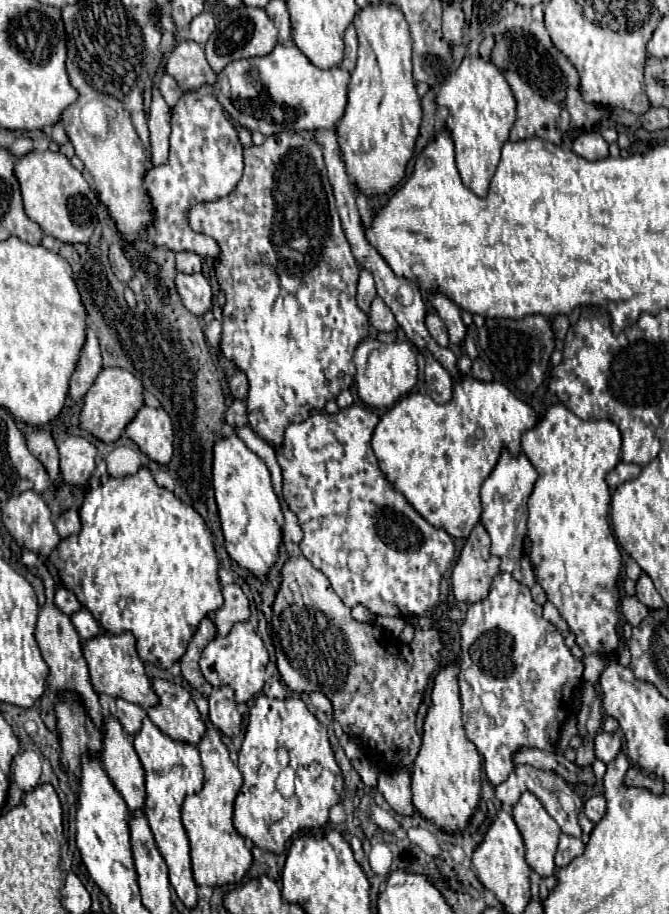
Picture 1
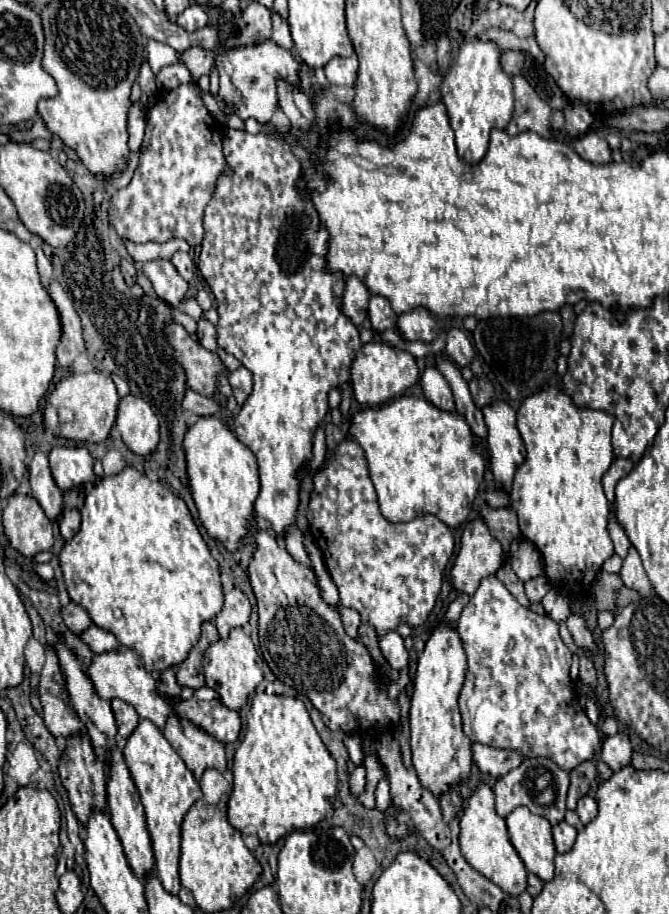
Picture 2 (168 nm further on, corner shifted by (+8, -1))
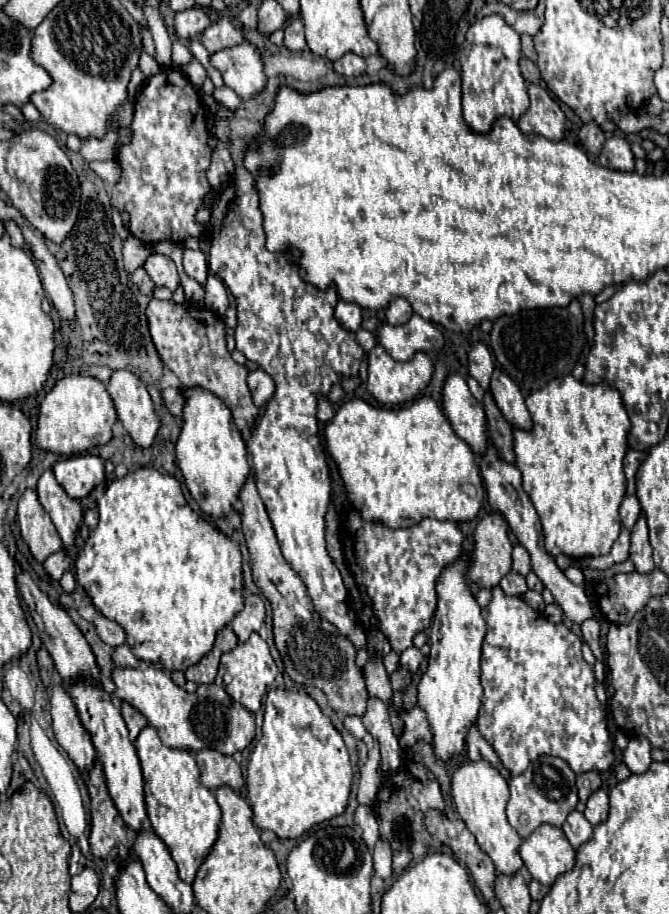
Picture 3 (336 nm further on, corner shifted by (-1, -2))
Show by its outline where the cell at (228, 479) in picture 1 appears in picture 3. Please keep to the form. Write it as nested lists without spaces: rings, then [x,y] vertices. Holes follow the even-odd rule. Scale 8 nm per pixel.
[[[182,386],[180,392],[186,402],[182,408],[184,424],[176,440],[176,458],[186,478],[186,486],[206,514],[228,516],[234,510],[240,488],[252,474],[246,444],[234,426],[232,412],[214,392],[208,392],[200,386]]]

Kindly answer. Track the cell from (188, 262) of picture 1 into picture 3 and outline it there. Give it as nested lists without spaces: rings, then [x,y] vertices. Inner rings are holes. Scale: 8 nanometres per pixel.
[[[184,250],[184,272],[196,282],[204,284],[208,278],[208,262],[202,250]]]

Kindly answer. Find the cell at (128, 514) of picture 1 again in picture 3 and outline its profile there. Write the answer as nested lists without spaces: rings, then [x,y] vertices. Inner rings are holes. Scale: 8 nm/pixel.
[[[138,468],[138,470],[128,472],[124,478],[114,480],[106,490],[104,500],[100,500],[98,512],[100,512],[100,522],[98,522],[96,530],[88,536],[84,550],[78,554],[78,560],[76,560],[76,580],[78,580],[78,584],[86,590],[86,594],[90,596],[92,604],[96,606],[96,610],[100,614],[118,622],[126,630],[128,644],[132,644],[130,650],[138,660],[144,660],[148,664],[158,664],[166,672],[172,672],[172,670],[184,672],[186,668],[198,664],[212,650],[218,630],[222,630],[228,622],[232,622],[232,618],[244,606],[244,598],[242,598],[242,590],[244,590],[244,584],[242,584],[242,554],[240,554],[238,542],[234,542],[232,538],[222,534],[216,526],[206,522],[200,514],[196,514],[188,506],[188,502],[184,500],[180,482],[174,476],[160,474],[154,468]]]

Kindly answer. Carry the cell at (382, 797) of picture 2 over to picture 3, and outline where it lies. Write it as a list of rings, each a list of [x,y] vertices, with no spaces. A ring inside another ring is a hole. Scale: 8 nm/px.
[[[378,840],[376,842],[376,848],[374,848],[374,870],[376,870],[376,876],[386,880],[392,876],[392,854],[390,854],[390,844],[384,842],[384,840]]]

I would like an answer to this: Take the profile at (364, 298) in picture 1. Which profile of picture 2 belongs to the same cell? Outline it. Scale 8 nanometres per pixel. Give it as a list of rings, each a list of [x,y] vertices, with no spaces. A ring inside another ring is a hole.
[[[349,277],[343,293],[343,313],[355,323],[363,325],[367,317],[367,303],[369,303],[369,289],[363,285],[359,277]]]

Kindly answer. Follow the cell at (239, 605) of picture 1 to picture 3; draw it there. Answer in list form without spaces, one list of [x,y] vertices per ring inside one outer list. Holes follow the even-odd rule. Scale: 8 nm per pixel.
[[[256,594],[246,596],[244,610],[232,620],[232,628],[238,636],[238,640],[246,642],[246,638],[250,638],[252,632],[258,632],[264,618],[266,618],[266,608],[264,608],[262,598],[256,596]]]

